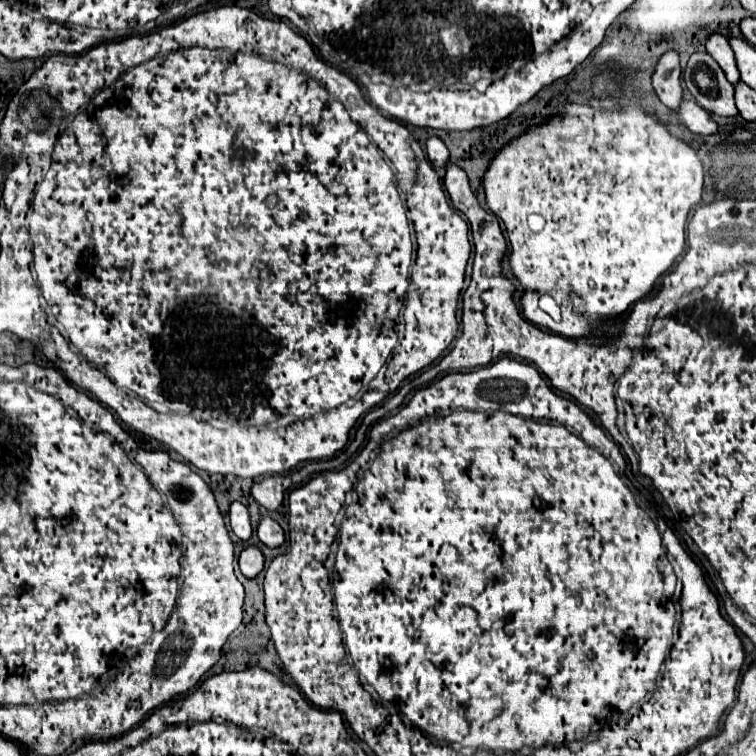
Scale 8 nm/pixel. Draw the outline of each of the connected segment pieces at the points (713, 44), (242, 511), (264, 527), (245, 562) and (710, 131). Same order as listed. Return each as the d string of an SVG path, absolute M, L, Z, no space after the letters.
M712 35L712 37L708 37L708 41L706 41L706 51L712 55L712 59L722 67L722 71L726 73L726 77L728 77L728 81L732 83L732 85L736 85L738 81L740 81L740 73L738 73L738 67L736 67L736 61L734 61L734 51L732 51L732 47L730 47L730 43L728 43L728 39L726 37L722 37L722 35Z
M234 501L230 505L230 527L232 531L242 539L248 541L252 537L252 525L250 525L250 517L248 517L248 509L246 505L242 505L240 501Z
M264 517L260 521L260 525L258 525L258 537L268 547L280 547L284 543L284 531L282 531L282 527L274 519L270 519L270 517Z
M252 545L244 547L238 563L240 563L242 575L248 577L248 579L254 579L264 569L264 557L262 557L262 553L260 553L258 547L252 547Z
M684 101L680 105L678 115L680 115L682 123L692 133L698 133L698 135L716 135L718 133L718 125L712 119L712 115L708 111L704 111L700 105L692 103L692 101Z

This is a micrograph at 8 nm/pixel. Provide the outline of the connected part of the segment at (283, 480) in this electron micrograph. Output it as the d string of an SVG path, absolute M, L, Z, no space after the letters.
M276 475L276 477L264 477L252 485L252 497L258 505L266 507L268 511L276 511L282 501L284 493L290 489L292 481L288 475Z

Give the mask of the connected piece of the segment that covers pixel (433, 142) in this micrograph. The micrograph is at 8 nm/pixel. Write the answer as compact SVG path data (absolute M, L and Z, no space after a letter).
M430 137L428 139L428 143L426 143L426 155L428 155L428 159L430 159L430 163L434 167L444 167L446 161L448 161L448 157L450 157L446 145L438 137Z

